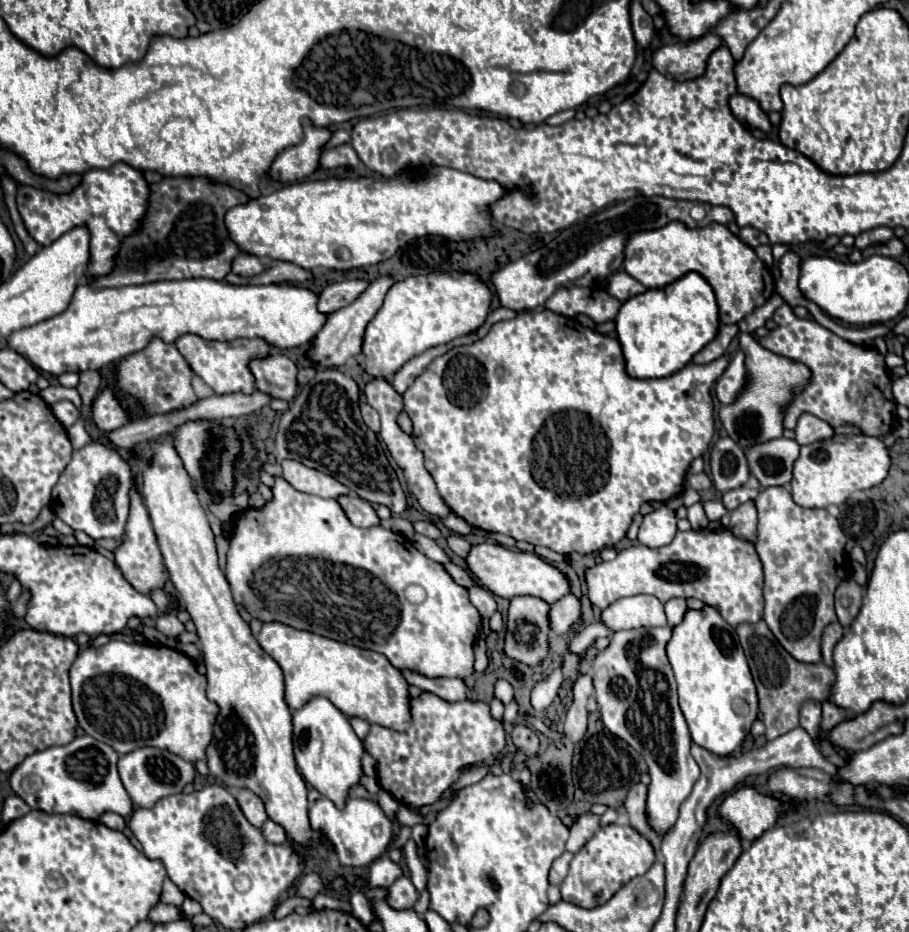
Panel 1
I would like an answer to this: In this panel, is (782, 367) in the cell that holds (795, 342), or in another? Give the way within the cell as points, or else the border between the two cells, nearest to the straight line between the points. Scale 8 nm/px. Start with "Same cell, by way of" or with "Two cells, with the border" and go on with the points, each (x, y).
Two cells, with the border (763, 346), (768, 348), (768, 350), (772, 350), (772, 352), (776, 352), (776, 354), (781, 354), (786, 356), (786, 358), (806, 364), (812, 371)

